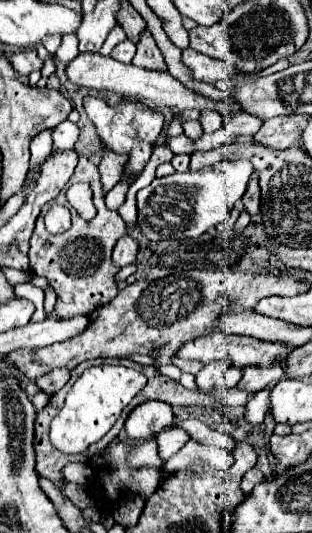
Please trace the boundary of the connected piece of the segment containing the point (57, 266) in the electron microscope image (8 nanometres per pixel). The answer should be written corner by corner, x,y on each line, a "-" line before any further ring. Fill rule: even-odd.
80,155
80,161
76,165
76,171
70,179
70,183
88,183
94,191
94,205
98,209
98,215
92,221
84,221
76,209
68,203
68,199
64,197
64,193
60,193
54,201
50,201
51,205
62,205
70,209
72,213
72,227
60,235
52,235
46,231
44,227
44,215
46,215
49,203
42,207
40,217
36,221
36,229
34,235
30,239
30,269
38,275
38,277
46,277
50,281
50,285
54,287
58,301
56,301
56,315
60,319
72,319
76,315
90,315
92,311
96,311
98,307
102,307
104,303
108,303
116,293
116,283
114,283
114,275
118,273
116,267
112,265
110,253
114,243
126,235
126,223
124,219
118,215
118,211
108,211
104,205
104,195
102,195
102,185
100,185
100,175
98,175
98,167
94,167
86,157
-
50,241
52,247
44,249
42,243

